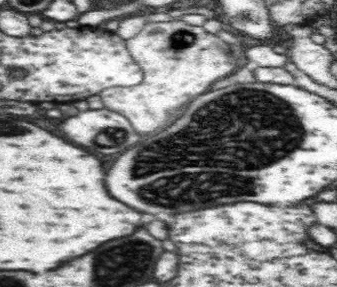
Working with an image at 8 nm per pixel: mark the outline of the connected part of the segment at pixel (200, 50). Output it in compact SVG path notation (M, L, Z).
M184 21L148 24L134 38L126 40L126 46L141 66L144 82L134 88L126 88L124 92L100 92L99 95L108 110L124 114L140 134L168 126L172 110L204 94L216 80L236 69L237 58L230 52L230 44L218 35L206 32L202 26L189 25Z

